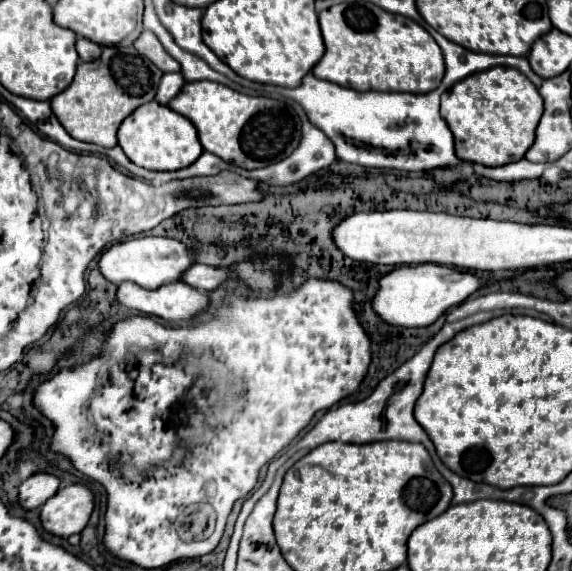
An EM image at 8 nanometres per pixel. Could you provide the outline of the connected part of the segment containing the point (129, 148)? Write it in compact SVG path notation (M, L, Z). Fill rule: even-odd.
M156 100L144 104L142 108L136 108L122 122L118 130L118 144L136 166L142 166L146 170L160 170L160 172L186 168L192 162L196 162L198 156L204 152L194 124L190 124L188 118L170 110L168 106L158 104Z

